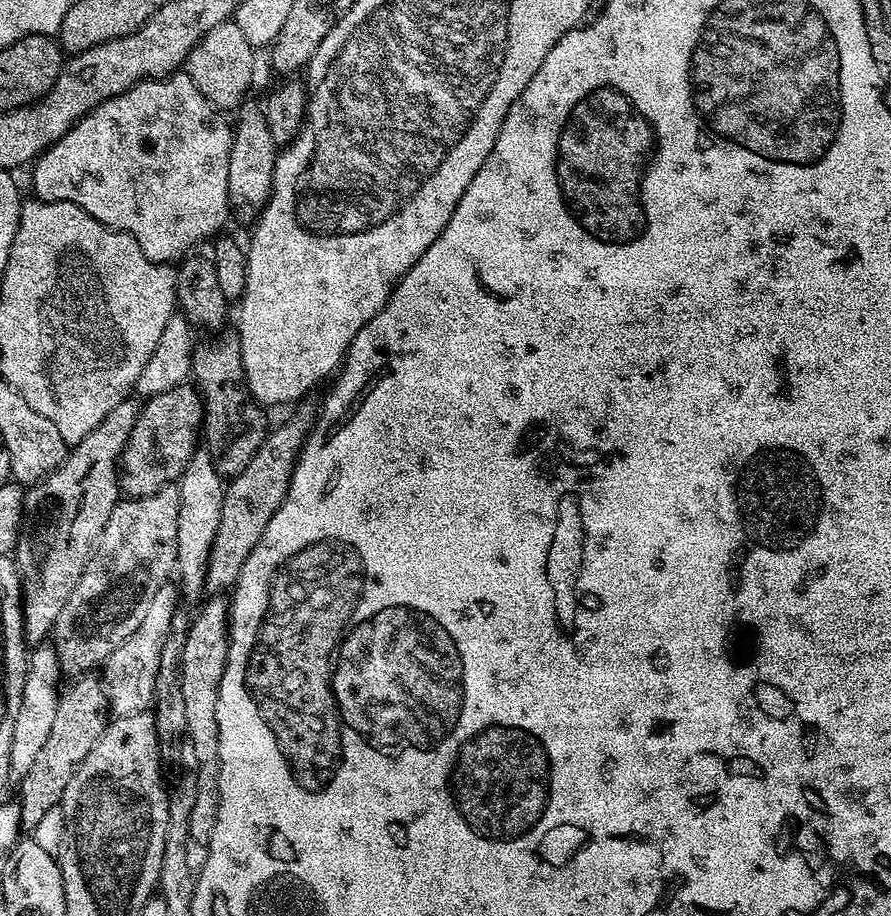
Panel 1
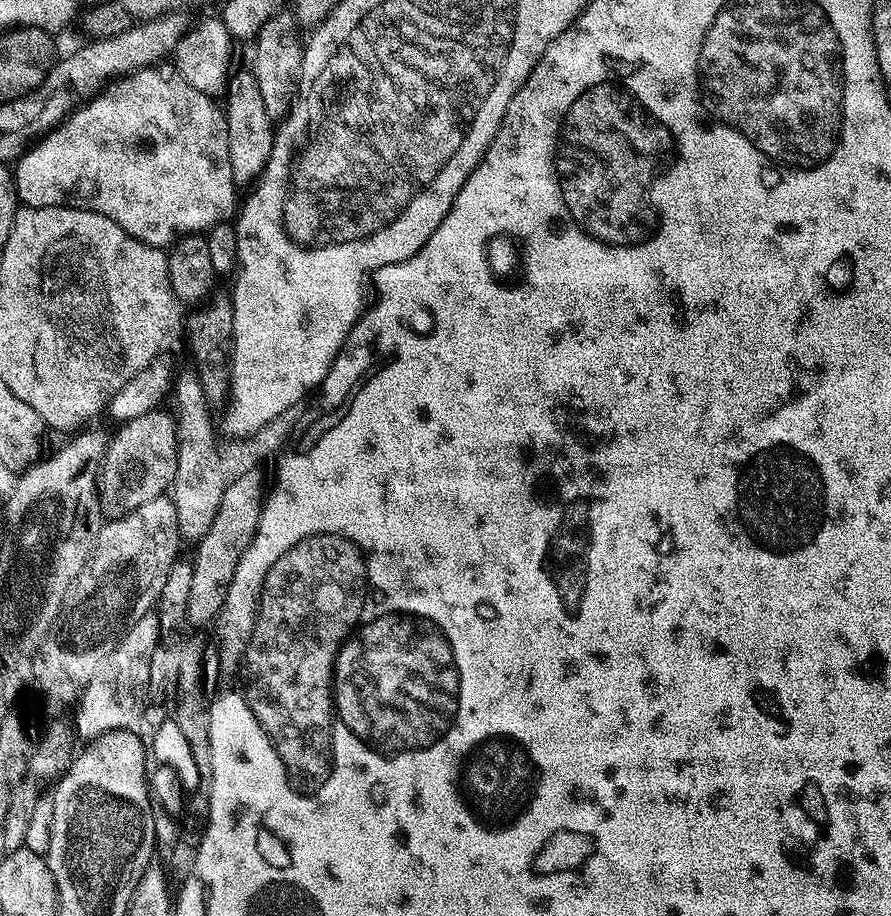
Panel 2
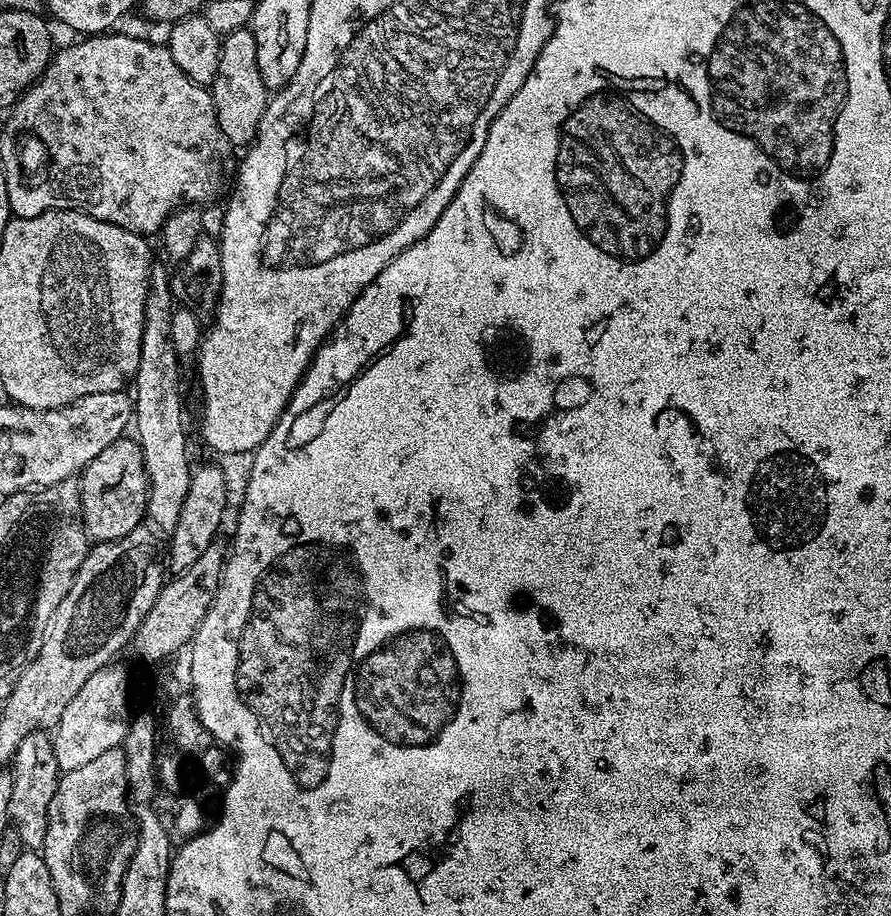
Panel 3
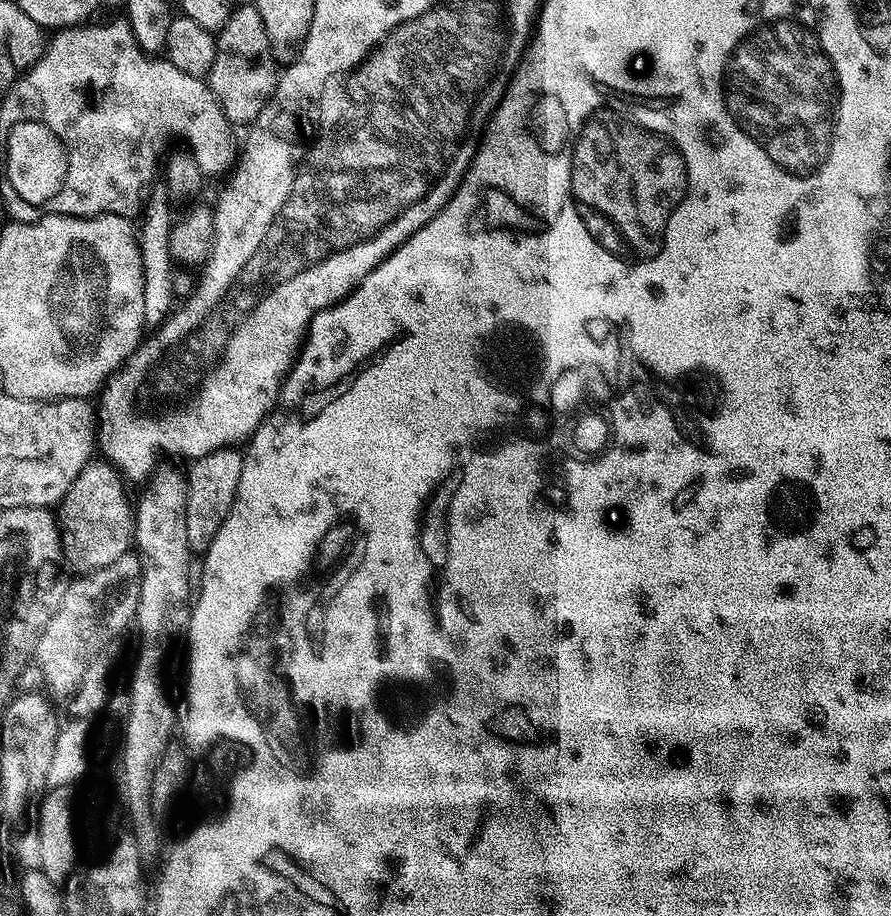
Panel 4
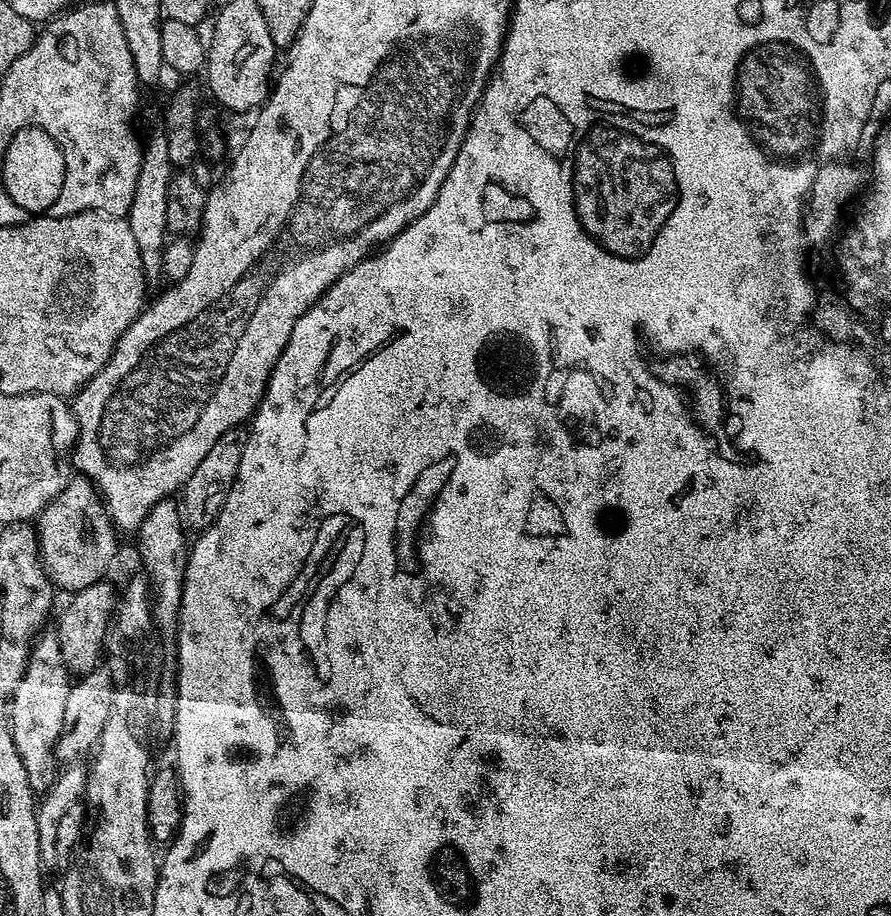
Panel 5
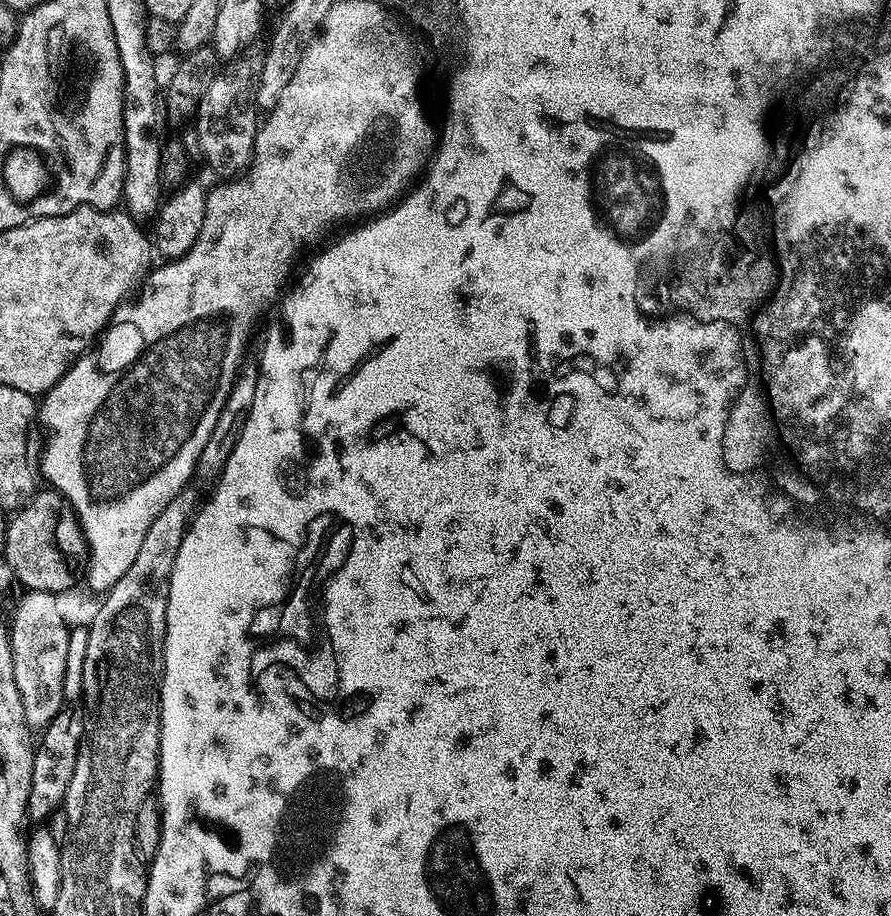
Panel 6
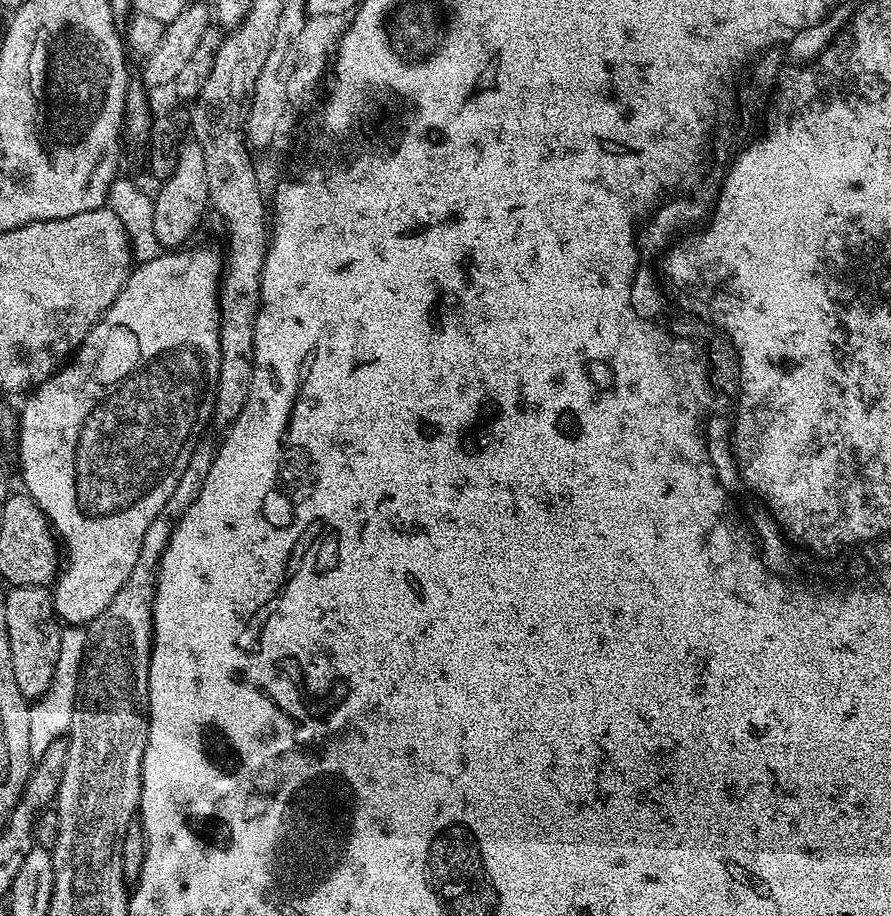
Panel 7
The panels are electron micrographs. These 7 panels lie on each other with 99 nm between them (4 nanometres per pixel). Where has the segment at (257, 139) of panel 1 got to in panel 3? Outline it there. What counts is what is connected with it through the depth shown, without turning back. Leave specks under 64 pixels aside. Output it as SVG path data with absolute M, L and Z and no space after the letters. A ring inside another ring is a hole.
M251 27L239 28L221 39L218 74L212 80L210 91L222 134L226 134L233 146L251 144L270 99L270 90L262 82L262 73L258 70L258 46Z

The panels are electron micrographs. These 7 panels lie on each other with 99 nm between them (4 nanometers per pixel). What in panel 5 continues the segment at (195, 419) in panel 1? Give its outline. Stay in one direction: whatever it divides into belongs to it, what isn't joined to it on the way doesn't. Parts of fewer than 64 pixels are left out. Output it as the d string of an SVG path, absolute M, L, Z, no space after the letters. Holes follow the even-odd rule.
M73 475L68 485L41 510L34 527L36 539L40 542L40 560L44 564L44 573L57 589L65 588L68 594L75 594L86 586L99 584L105 579L104 571L111 566L112 559L116 556L118 529L108 517L104 501L100 499L100 493L88 477Z

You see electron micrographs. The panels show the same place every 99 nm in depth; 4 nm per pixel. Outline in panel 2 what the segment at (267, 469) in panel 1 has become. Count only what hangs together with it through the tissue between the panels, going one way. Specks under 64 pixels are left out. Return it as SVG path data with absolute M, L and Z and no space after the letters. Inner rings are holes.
M241 471L239 475L236 477L237 480L232 480L231 483L227 485L227 488L224 489L224 497L221 500L221 505L218 506L217 514L214 515L214 520L210 523L210 528L208 532L204 532L199 535L198 539L195 541L196 544L196 556L193 555L191 557L192 561L192 569L194 570L194 579L190 585L190 604L188 606L188 621L192 624L193 629L200 630L200 628L204 628L213 623L219 617L220 611L224 609L224 603L226 602L226 594L230 594L230 582L234 582L234 574L238 570L238 562L242 558L242 554L246 554L246 550L250 546L250 542L254 538L254 534L258 530L258 526L260 525L260 512L264 509L264 498L266 495L266 480L264 484L264 476L263 471Z

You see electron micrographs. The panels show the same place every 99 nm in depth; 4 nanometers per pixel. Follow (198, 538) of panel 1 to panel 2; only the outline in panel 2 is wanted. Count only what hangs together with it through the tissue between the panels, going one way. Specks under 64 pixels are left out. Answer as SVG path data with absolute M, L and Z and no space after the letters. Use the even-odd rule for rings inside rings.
M195 367L188 368L175 375L172 397L176 402L176 466L175 482L171 487L171 497L175 502L179 528L183 535L192 534L194 538L208 532L210 523L217 514L218 506L224 497L228 480L224 478L226 467L221 460L220 440L214 432L211 401L206 398L199 373Z

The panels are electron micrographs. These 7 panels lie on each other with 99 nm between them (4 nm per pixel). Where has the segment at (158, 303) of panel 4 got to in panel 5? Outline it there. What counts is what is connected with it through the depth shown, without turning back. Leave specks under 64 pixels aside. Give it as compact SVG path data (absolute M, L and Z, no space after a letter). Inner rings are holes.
M163 131L152 132L142 144L138 182L134 186L134 202L130 202L127 222L134 234L138 254L142 254L145 281L160 280L162 276L162 254L170 233L166 226L166 190L172 177L174 165L170 162L168 137Z

